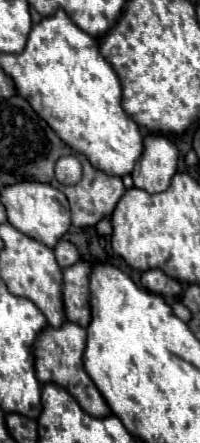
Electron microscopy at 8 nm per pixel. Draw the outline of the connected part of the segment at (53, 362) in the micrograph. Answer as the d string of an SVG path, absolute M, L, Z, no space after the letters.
M68 321L60 329L54 329L54 327L44 329L42 335L38 337L36 345L34 345L36 377L38 377L40 383L54 383L54 385L64 387L80 403L80 407L88 415L92 415L92 417L108 417L110 415L110 407L106 405L104 397L96 389L94 381L84 371L84 363L82 363L84 349L86 349L86 329L84 327Z

